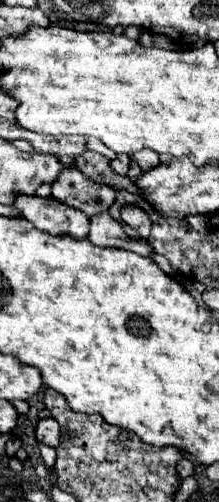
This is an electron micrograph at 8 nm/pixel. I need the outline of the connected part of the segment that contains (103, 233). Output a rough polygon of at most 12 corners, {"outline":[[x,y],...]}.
{"outline":[[108,214],[90,218],[88,240],[150,256],[150,246],[130,238]]}

